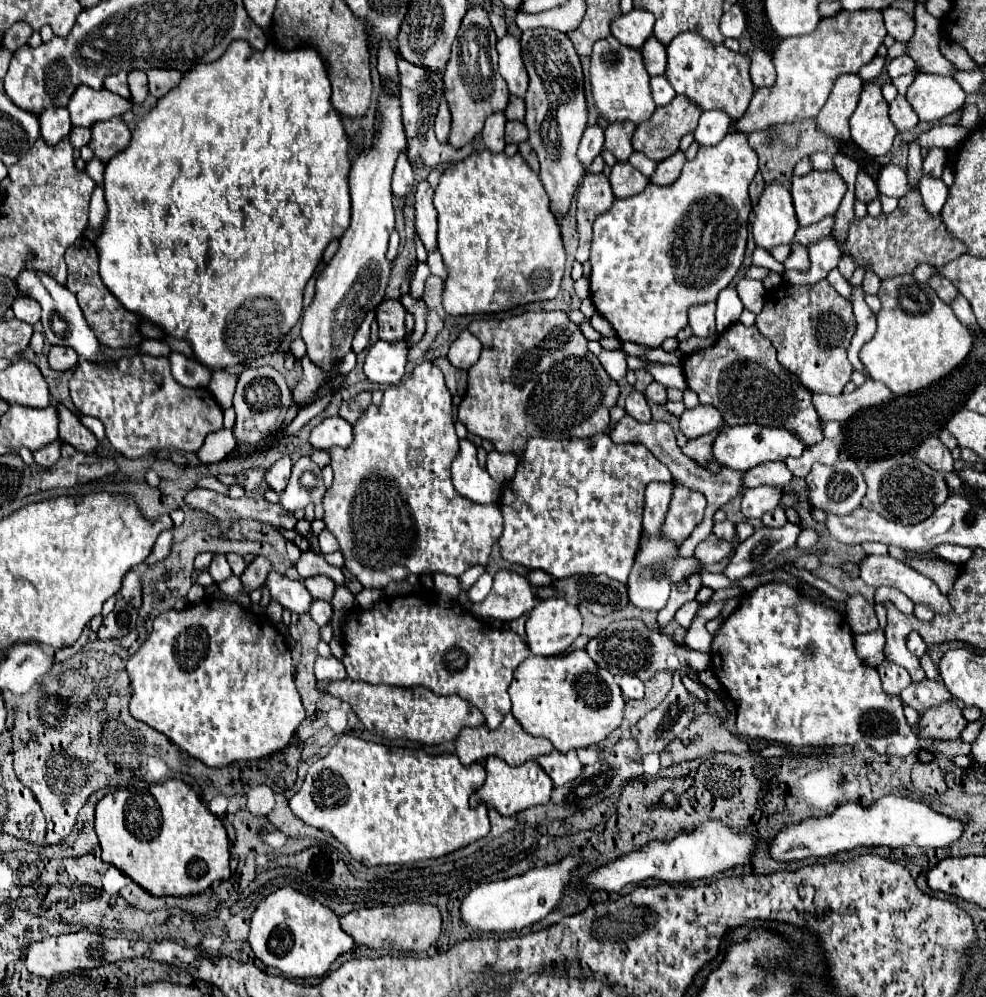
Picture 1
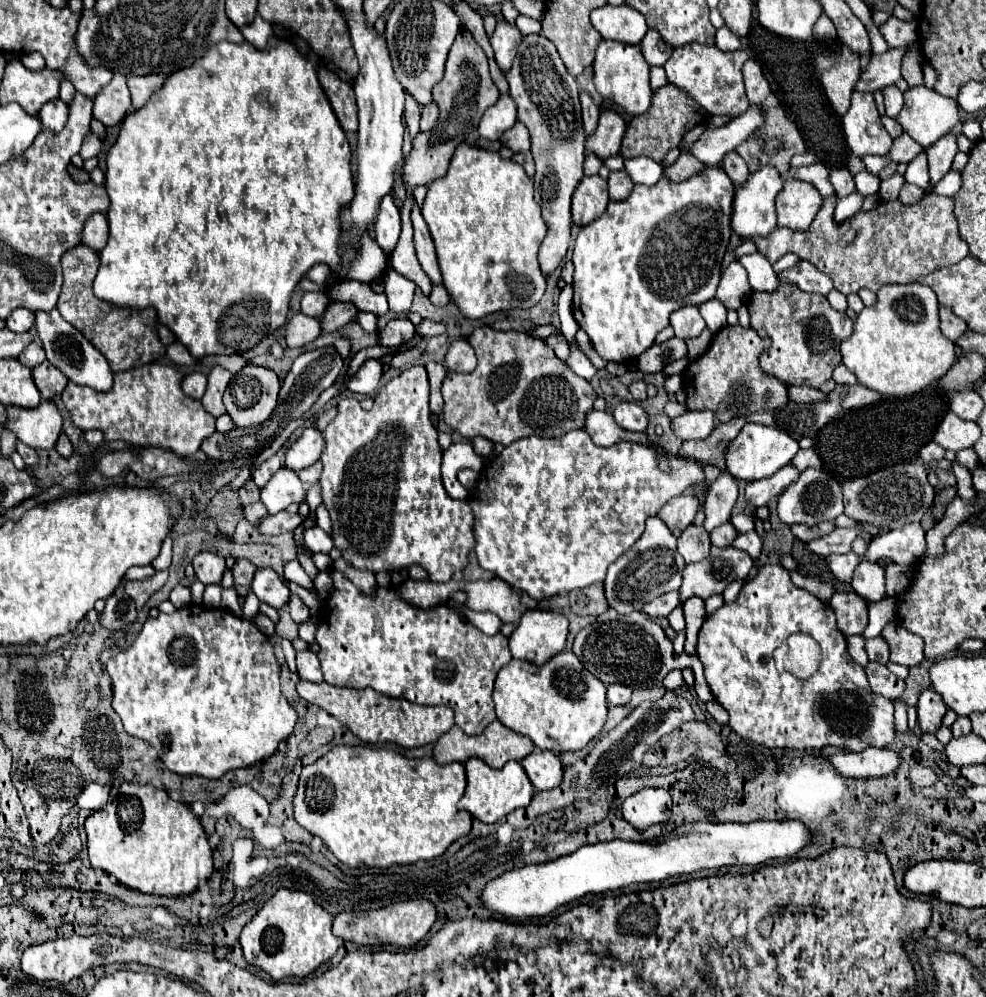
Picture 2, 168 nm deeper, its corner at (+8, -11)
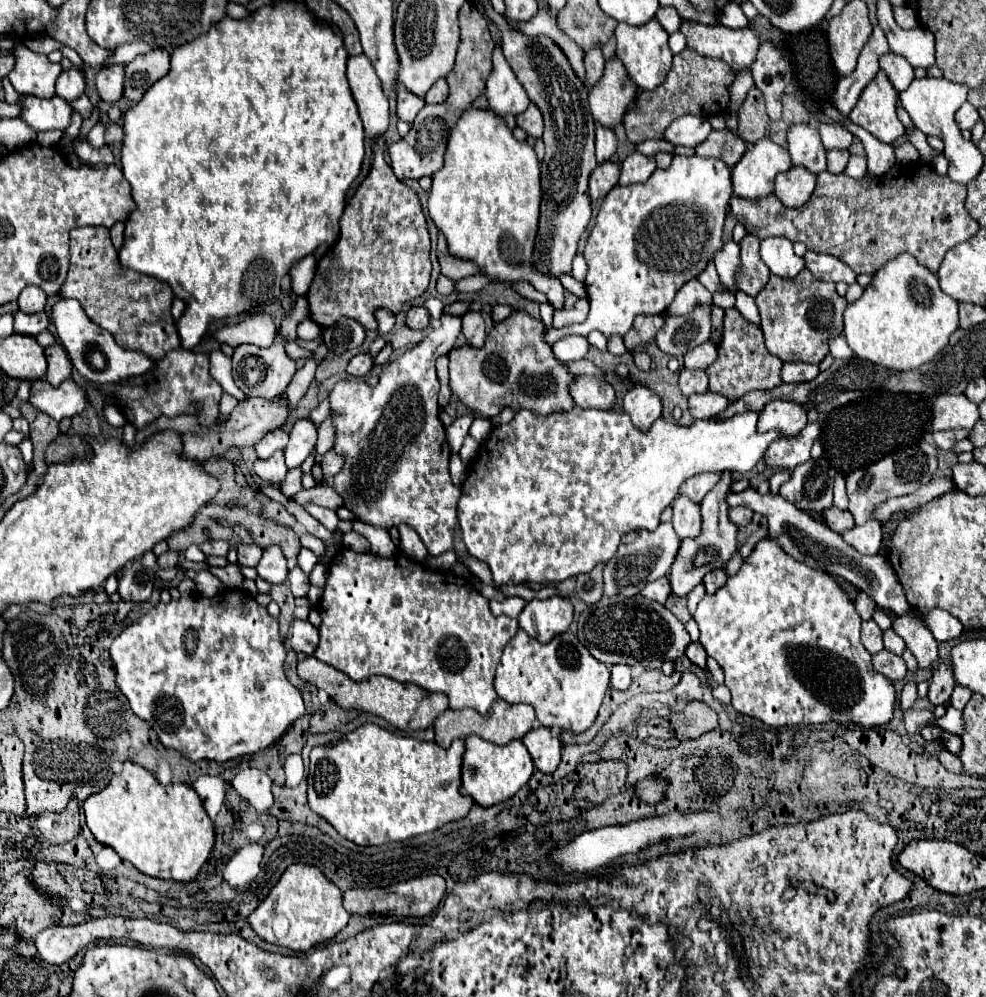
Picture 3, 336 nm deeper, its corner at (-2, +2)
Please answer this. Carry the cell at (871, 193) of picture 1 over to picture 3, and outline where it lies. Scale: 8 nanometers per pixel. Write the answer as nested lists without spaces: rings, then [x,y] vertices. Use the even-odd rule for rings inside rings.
[[[830,149],[826,153],[826,157],[828,157],[828,171],[830,173],[842,173],[842,169],[848,163],[850,153],[848,151],[840,151],[840,149]]]

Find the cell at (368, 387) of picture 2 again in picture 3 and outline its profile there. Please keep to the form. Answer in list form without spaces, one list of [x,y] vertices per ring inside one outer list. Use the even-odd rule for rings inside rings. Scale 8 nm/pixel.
[[[366,353],[354,355],[354,357],[350,359],[348,367],[346,367],[346,371],[348,371],[350,375],[354,375],[354,377],[364,377],[370,369],[372,369],[372,357],[366,355]]]

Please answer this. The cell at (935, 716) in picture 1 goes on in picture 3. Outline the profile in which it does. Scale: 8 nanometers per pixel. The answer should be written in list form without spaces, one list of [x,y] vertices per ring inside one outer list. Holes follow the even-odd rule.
[[[940,663],[934,673],[932,673],[932,679],[930,679],[930,689],[928,689],[928,699],[934,703],[934,705],[944,705],[950,695],[952,695],[952,689],[954,689],[956,681],[952,677],[952,663]]]

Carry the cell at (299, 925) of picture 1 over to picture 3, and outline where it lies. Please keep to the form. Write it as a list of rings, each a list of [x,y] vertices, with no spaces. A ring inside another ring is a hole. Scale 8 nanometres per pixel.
[[[294,863],[282,873],[268,897],[248,917],[248,923],[268,943],[292,951],[308,951],[318,943],[334,939],[348,919],[350,913],[342,907],[342,891],[330,879],[326,879],[318,867]]]

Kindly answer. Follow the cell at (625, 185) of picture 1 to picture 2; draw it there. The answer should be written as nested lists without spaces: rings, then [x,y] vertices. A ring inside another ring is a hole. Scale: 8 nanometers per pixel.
[[[624,170],[620,172],[610,172],[608,176],[608,194],[610,194],[610,200],[618,202],[618,200],[626,200],[632,192],[634,184],[632,180],[628,178],[628,174]]]

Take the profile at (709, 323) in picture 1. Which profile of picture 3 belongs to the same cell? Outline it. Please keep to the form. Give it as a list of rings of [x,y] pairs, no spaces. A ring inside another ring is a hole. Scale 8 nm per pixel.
[[[686,281],[672,299],[668,315],[686,315],[700,303],[712,303],[712,293],[698,281]]]

